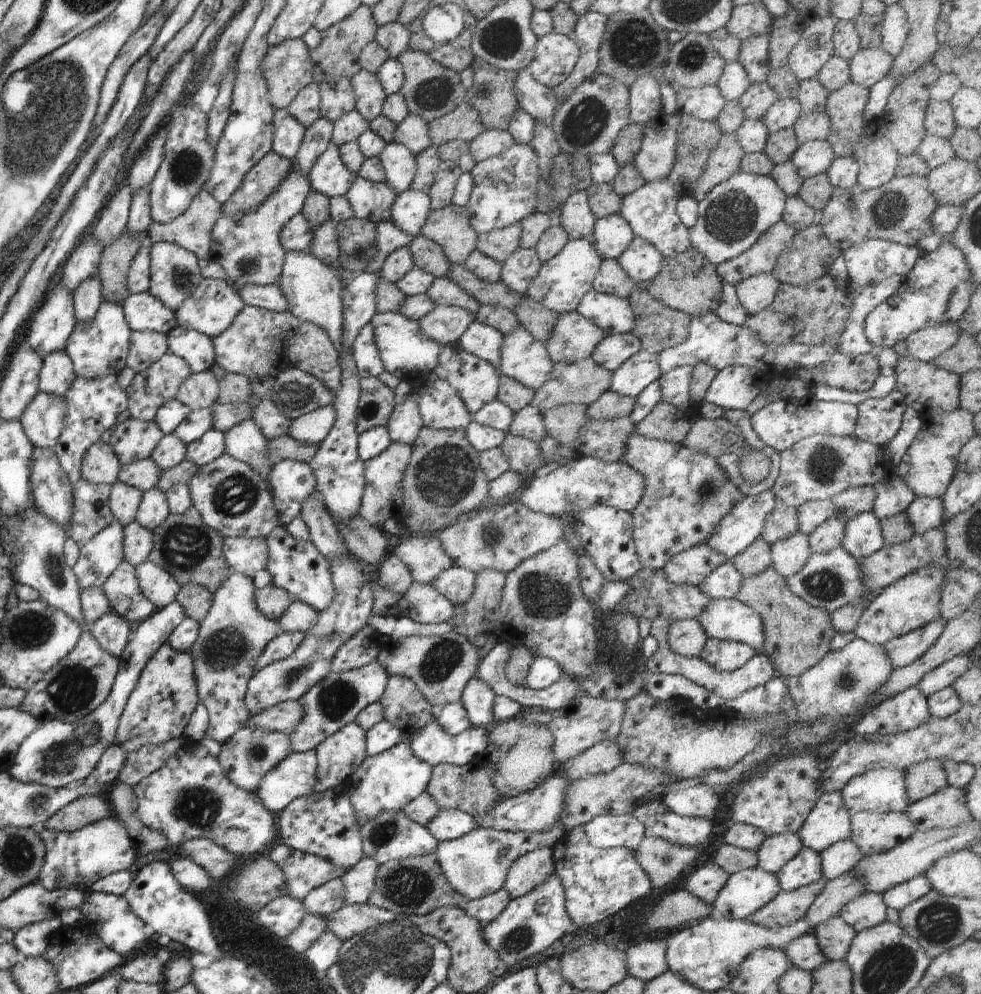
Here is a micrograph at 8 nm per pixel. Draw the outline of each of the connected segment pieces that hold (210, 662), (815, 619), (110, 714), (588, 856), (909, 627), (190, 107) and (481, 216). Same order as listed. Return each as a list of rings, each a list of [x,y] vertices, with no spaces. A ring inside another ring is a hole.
[[[232,572],[219,589],[213,594],[213,601],[206,618],[199,624],[196,642],[189,650],[193,660],[193,671],[196,679],[199,702],[207,713],[207,731],[210,738],[220,744],[226,742],[237,730],[247,726],[249,710],[245,705],[248,681],[254,676],[254,665],[264,647],[283,632],[277,620],[265,617],[255,601],[255,586],[251,577]]]
[[[772,567],[743,577],[734,599],[760,615],[765,636],[762,652],[771,660],[777,674],[784,679],[801,675],[816,666],[831,650],[831,640],[836,633],[832,626],[831,613],[820,607],[812,607],[803,598],[796,596],[787,585],[785,577]]]
[[[177,601],[171,602],[164,608],[155,610],[146,620],[143,620],[136,628],[136,631],[131,632],[128,644],[122,651],[119,660],[118,672],[116,673],[112,688],[106,697],[106,700],[93,710],[89,715],[83,716],[80,720],[73,723],[65,723],[58,719],[45,719],[42,721],[40,728],[32,732],[30,736],[20,745],[18,752],[13,756],[13,764],[9,766],[8,774],[17,781],[24,784],[46,785],[52,788],[70,787],[74,784],[79,784],[87,776],[92,774],[98,762],[100,762],[102,753],[106,746],[116,745],[116,731],[119,725],[120,717],[123,716],[123,710],[127,703],[130,693],[133,688],[136,688],[138,679],[146,663],[152,658],[152,655],[162,645],[166,644],[167,638],[172,634],[172,631],[186,618],[185,610]]]
[[[585,825],[568,830],[551,849],[555,873],[564,887],[566,912],[578,928],[605,921],[652,892],[648,875],[638,864],[633,851],[625,847],[602,850],[592,846]]]
[[[928,565],[917,568],[888,585],[876,598],[870,600],[870,604],[863,610],[853,630],[854,634],[870,644],[883,645],[891,638],[904,636],[936,620],[941,616],[940,595],[948,570],[938,565]]]
[[[196,103],[181,104],[166,120],[169,126],[163,157],[150,187],[151,217],[154,223],[167,223],[184,214],[198,191],[209,179],[215,147],[207,141],[207,114]]]
[[[515,142],[498,156],[476,163],[469,173],[473,178],[473,187],[465,207],[477,234],[510,226],[538,212],[536,191],[541,170],[531,145]]]

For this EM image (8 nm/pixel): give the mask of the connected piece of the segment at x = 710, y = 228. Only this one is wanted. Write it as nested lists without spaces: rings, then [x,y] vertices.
[[[738,171],[698,202],[696,222],[688,229],[691,246],[714,266],[740,256],[767,228],[782,221],[786,197],[770,175]]]

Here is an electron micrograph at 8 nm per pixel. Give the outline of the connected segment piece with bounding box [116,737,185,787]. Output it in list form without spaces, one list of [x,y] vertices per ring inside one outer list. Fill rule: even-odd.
[[[184,737],[168,740],[164,744],[149,744],[125,754],[125,761],[116,782],[133,787],[143,778],[162,768],[166,761],[183,747]]]

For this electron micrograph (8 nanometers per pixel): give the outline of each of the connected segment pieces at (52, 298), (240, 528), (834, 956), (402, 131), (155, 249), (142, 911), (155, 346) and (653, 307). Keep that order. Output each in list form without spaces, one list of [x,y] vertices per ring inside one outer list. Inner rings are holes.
[[[58,280],[54,281],[31,318],[28,344],[42,360],[51,352],[64,350],[77,323],[73,293]]]
[[[226,452],[199,467],[187,485],[192,504],[201,512],[203,521],[222,537],[266,538],[279,524],[265,480],[249,464]]]
[[[841,916],[829,918],[812,930],[818,946],[830,961],[845,960],[846,953],[856,936],[852,926],[848,926]]]
[[[409,114],[400,124],[397,124],[392,143],[405,146],[416,156],[433,144],[429,135],[428,123],[420,116]]]
[[[167,242],[154,243],[149,257],[151,282],[147,292],[160,300],[166,308],[176,312],[204,279],[199,267],[199,258],[185,248]]]
[[[152,862],[140,868],[130,888],[123,894],[134,914],[154,928],[156,934],[170,936],[175,944],[188,946],[194,952],[201,952],[218,960],[224,951],[218,948],[216,938],[212,933],[210,918],[200,899],[192,891],[185,889],[173,876],[169,864]]]
[[[132,331],[125,366],[139,373],[169,352],[168,335],[150,331]]]
[[[634,288],[628,298],[628,302],[631,304],[631,309],[635,312],[635,328],[632,334],[635,334],[641,340],[642,349],[657,355],[663,350],[684,342],[689,335],[691,316],[662,304],[646,289]]]

